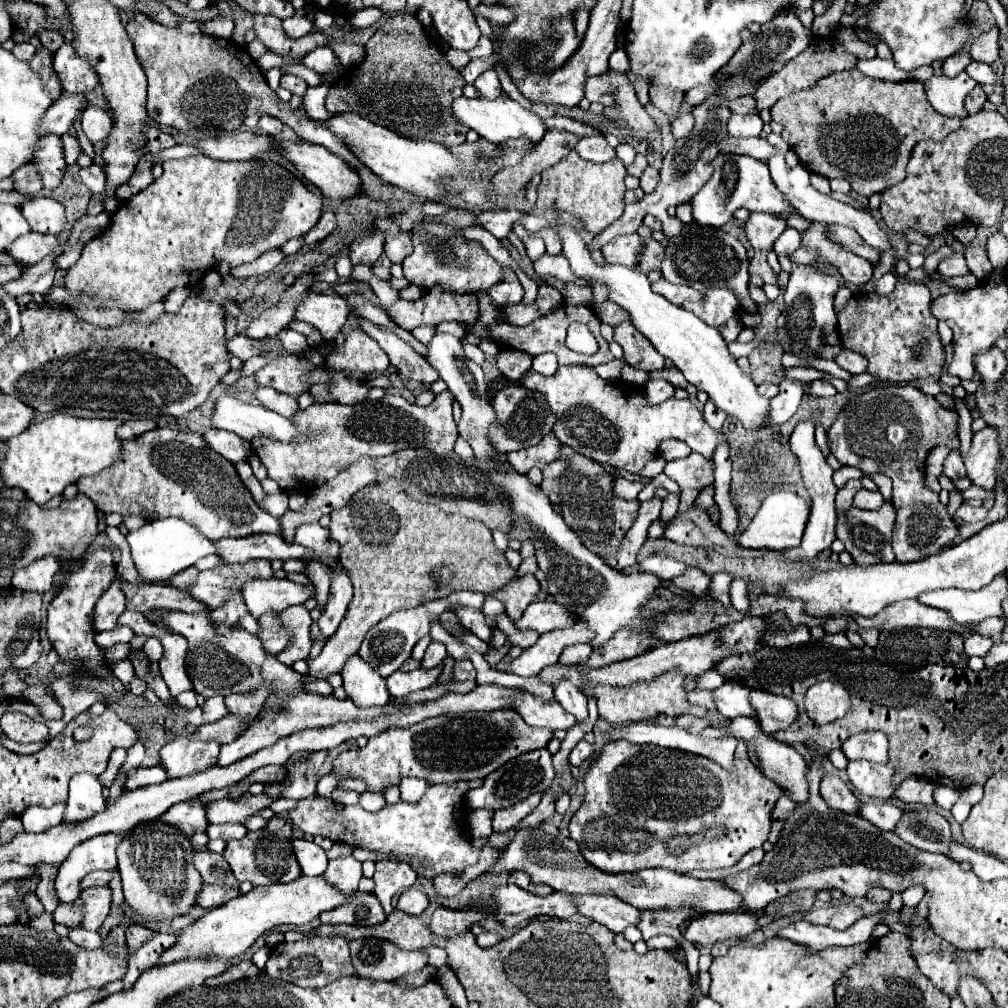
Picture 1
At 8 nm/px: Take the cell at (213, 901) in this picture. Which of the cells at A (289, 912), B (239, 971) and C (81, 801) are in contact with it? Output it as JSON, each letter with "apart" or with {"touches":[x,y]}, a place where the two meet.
{"A":{"touches":[224,903]},"B":"apart","C":"apart"}

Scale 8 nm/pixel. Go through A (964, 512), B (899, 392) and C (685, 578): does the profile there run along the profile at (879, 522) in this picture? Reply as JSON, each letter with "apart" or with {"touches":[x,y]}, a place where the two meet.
{"A":"apart","B":{"touches":[893,529]},"C":"apart"}

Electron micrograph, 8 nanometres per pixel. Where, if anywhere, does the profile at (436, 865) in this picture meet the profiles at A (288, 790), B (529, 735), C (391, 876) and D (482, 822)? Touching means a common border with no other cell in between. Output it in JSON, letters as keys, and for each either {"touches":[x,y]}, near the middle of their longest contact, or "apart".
{"A":{"touches":[307,796]},"B":{"touches":[456,781]},"C":{"touches":[403,862]},"D":{"touches":[467,822]}}

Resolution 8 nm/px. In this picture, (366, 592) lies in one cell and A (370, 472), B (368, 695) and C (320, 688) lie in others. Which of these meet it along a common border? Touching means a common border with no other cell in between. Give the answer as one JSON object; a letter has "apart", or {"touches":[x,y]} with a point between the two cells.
{"A":{"touches":[351,496]},"B":{"touches":[346,661]},"C":{"touches":[313,680]}}

